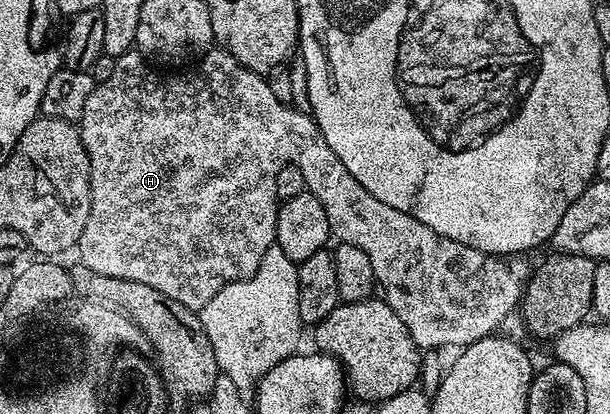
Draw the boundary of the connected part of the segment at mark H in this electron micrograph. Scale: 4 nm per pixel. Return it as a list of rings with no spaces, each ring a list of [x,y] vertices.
[[[131,49],[127,51],[126,54],[117,56],[116,69],[112,69],[112,77],[108,77],[108,81],[97,84],[92,93],[92,97],[88,97],[88,102],[84,104],[84,113],[80,120],[80,130],[82,132],[82,140],[84,141],[84,149],[88,153],[88,161],[90,162],[90,208],[88,209],[88,225],[84,225],[84,233],[80,233],[76,248],[76,254],[82,258],[79,259],[81,266],[92,269],[104,277],[116,277],[124,281],[140,281],[140,285],[152,285],[152,289],[164,293],[164,297],[172,297],[172,301],[180,301],[180,305],[186,306],[187,309],[197,313],[201,312],[202,307],[208,305],[208,301],[212,301],[212,297],[216,297],[216,293],[220,293],[220,289],[224,289],[224,285],[252,277],[256,273],[256,269],[262,264],[262,258],[268,246],[268,240],[266,240],[266,235],[268,239],[268,220],[272,215],[272,207],[270,211],[272,180],[274,174],[276,174],[280,168],[291,163],[292,165],[296,165],[296,169],[300,169],[300,173],[304,173],[306,190],[314,194],[316,201],[320,201],[320,205],[324,205],[324,213],[328,213],[328,225],[330,226],[331,236],[333,236],[338,243],[356,245],[356,249],[364,249],[364,254],[367,255],[368,261],[372,261],[372,273],[374,274],[377,286],[380,288],[381,298],[386,300],[387,305],[392,309],[392,313],[396,313],[396,317],[400,317],[400,321],[404,321],[404,329],[408,329],[412,341],[419,349],[427,349],[426,347],[454,347],[453,349],[461,349],[467,347],[470,343],[475,343],[484,337],[495,334],[495,332],[499,330],[498,326],[509,317],[513,309],[515,312],[515,309],[521,304],[526,280],[529,279],[532,274],[531,264],[528,265],[522,260],[525,258],[510,257],[505,259],[500,255],[485,255],[480,249],[472,249],[468,245],[460,245],[456,241],[452,241],[452,237],[440,237],[440,233],[428,229],[428,225],[420,225],[420,221],[416,221],[416,217],[408,217],[408,213],[400,213],[400,209],[392,209],[392,205],[384,205],[384,201],[376,201],[376,197],[372,197],[372,193],[368,193],[368,189],[364,189],[364,185],[360,185],[360,181],[356,181],[356,177],[352,177],[352,173],[348,173],[348,169],[344,169],[344,161],[340,161],[340,157],[336,157],[336,153],[332,153],[332,149],[328,149],[328,141],[324,141],[324,137],[320,133],[320,129],[314,123],[313,118],[311,118],[309,114],[298,111],[297,108],[291,106],[289,103],[278,101],[275,94],[272,93],[272,89],[269,88],[268,78],[256,74],[255,71],[249,71],[247,67],[242,67],[240,61],[236,61],[236,57],[232,57],[232,53],[228,53],[221,49],[211,49],[208,54],[203,55],[201,59],[197,60],[196,66],[190,70],[187,70],[185,73],[166,73],[170,75],[161,75],[161,73],[158,72],[161,70],[151,69],[148,66],[147,60],[139,55],[137,50]]]

